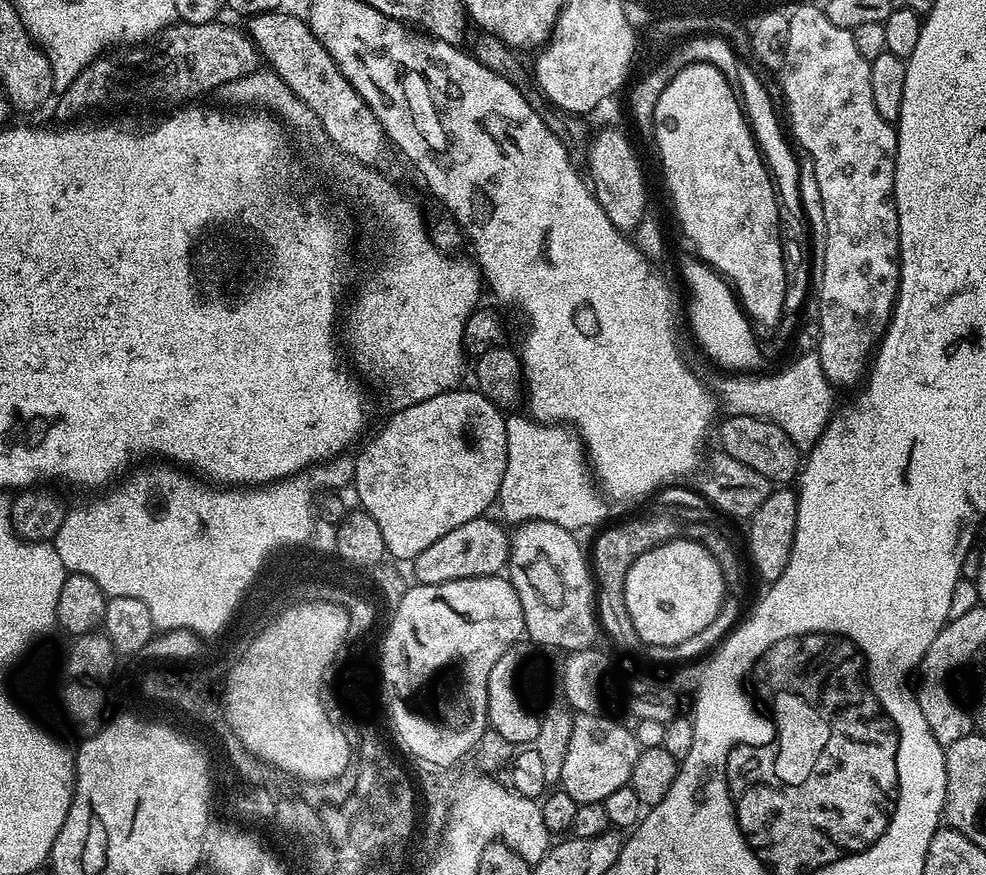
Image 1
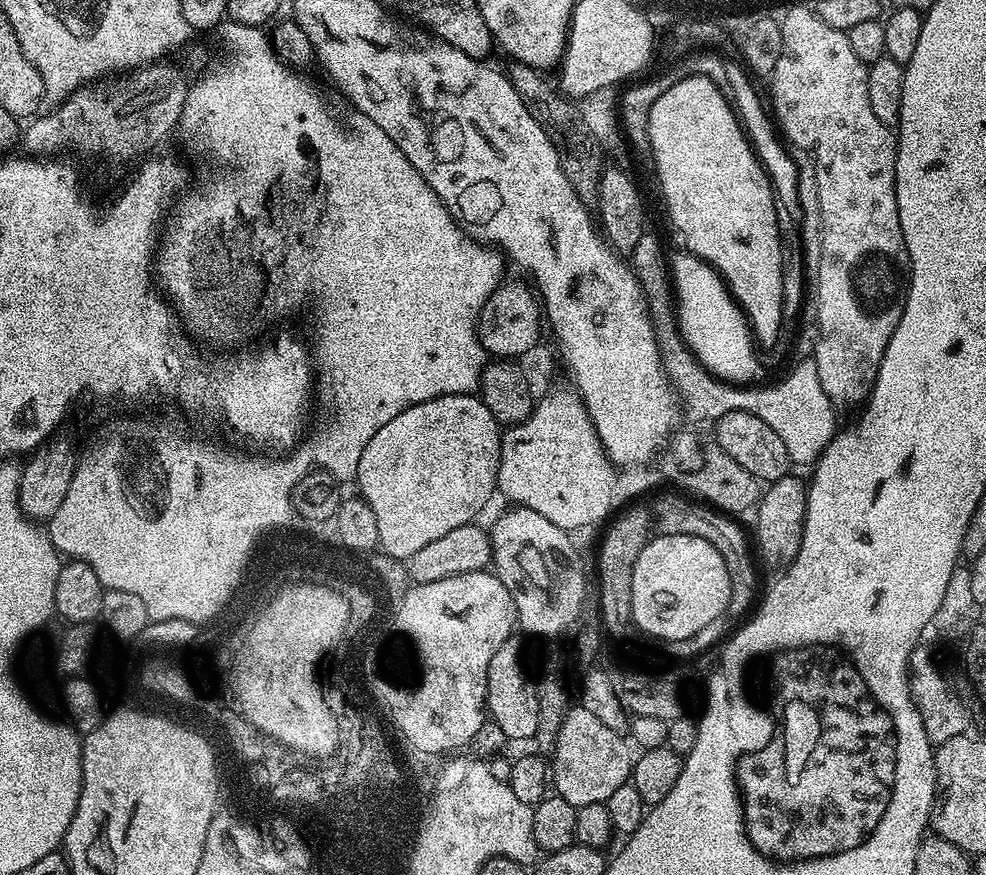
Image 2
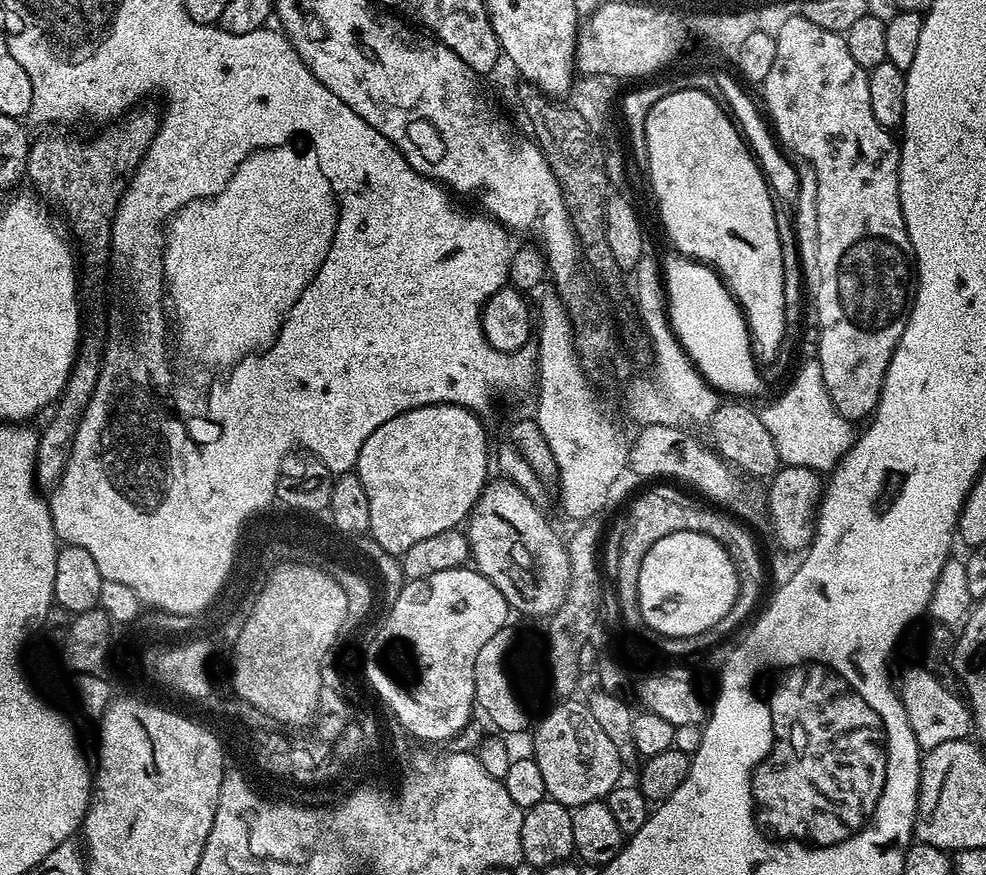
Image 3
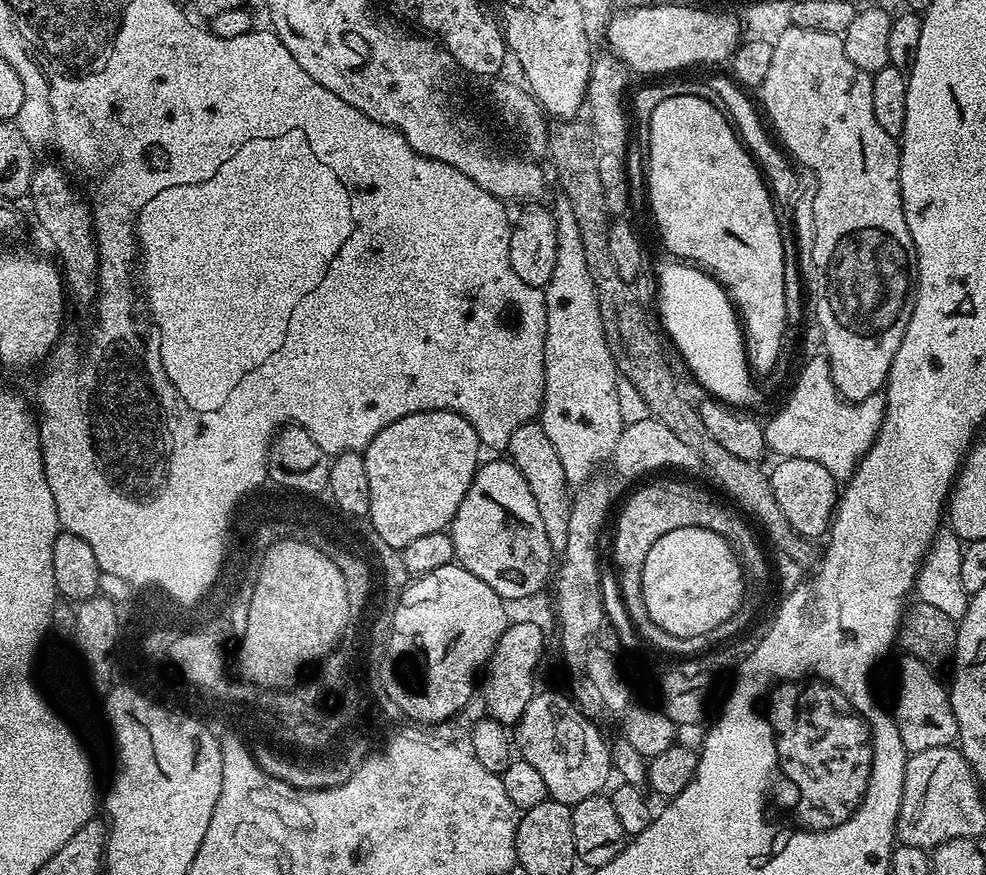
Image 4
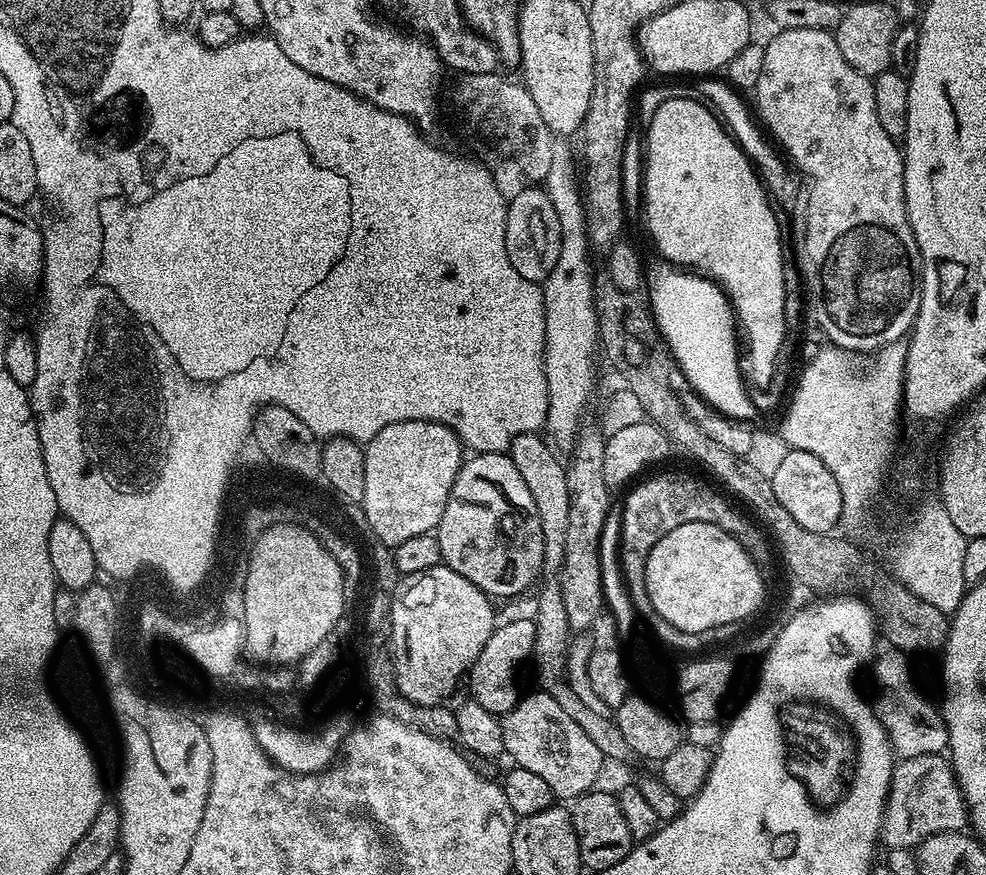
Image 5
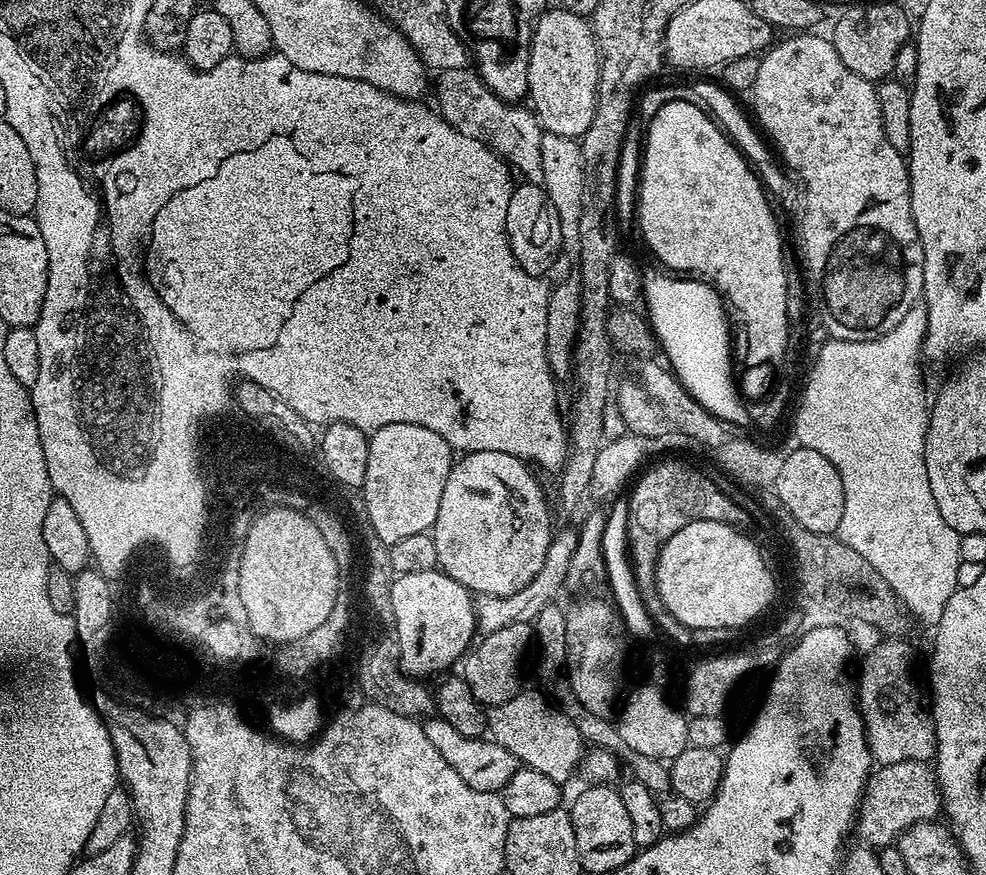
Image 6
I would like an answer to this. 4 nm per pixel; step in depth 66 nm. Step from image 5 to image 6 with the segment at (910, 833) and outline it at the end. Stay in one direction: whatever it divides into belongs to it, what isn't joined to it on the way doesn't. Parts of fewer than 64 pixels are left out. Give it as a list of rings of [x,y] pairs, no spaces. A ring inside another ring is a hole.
[[[907,760],[885,764],[877,767],[868,777],[854,832],[864,839],[861,841],[865,845],[879,850],[895,845],[900,835],[910,826],[923,820],[936,820],[941,812],[942,801],[936,774],[925,761]]]

